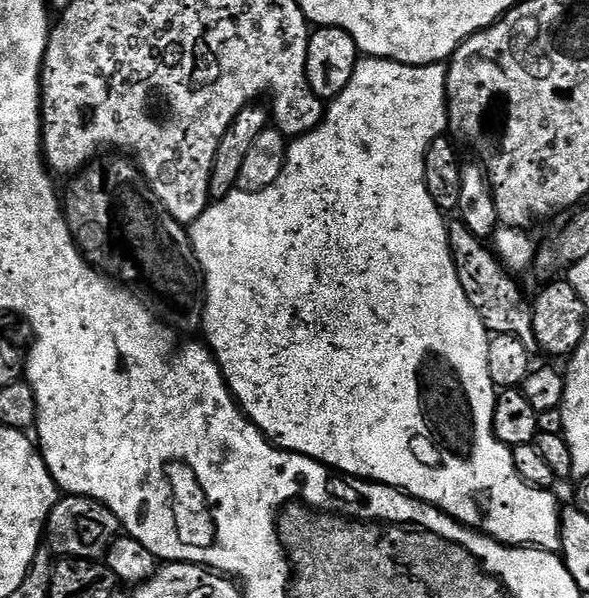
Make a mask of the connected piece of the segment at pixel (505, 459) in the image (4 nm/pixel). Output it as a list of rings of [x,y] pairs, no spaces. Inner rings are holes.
[[[368,57],[358,58],[357,68],[347,81],[347,89],[339,93],[326,106],[325,115],[321,119],[321,124],[306,135],[296,136],[287,146],[287,157],[275,185],[267,185],[267,189],[262,191],[239,191],[234,190],[227,193],[223,199],[210,202],[209,208],[195,220],[188,224],[189,243],[193,247],[193,252],[197,258],[197,263],[201,266],[203,276],[203,298],[205,300],[205,317],[203,320],[204,342],[214,358],[223,377],[228,385],[230,393],[237,401],[237,406],[244,411],[246,417],[259,428],[261,432],[269,438],[269,442],[274,447],[281,447],[291,453],[299,453],[303,457],[311,457],[319,461],[325,467],[331,467],[334,471],[354,479],[364,479],[370,483],[381,483],[385,487],[396,487],[398,491],[404,491],[413,499],[418,499],[424,503],[430,503],[432,507],[440,507],[446,517],[453,523],[461,523],[464,527],[471,527],[475,531],[480,531],[482,535],[490,535],[495,541],[504,543],[506,547],[516,547],[518,549],[536,549],[539,551],[552,551],[554,553],[561,550],[561,512],[562,508],[557,507],[557,499],[553,496],[552,490],[533,487],[523,477],[517,475],[515,461],[513,460],[514,448],[503,445],[493,432],[493,418],[495,417],[495,401],[499,394],[498,388],[493,386],[491,373],[487,373],[487,349],[489,348],[490,333],[483,325],[479,313],[475,313],[475,305],[467,301],[467,293],[463,293],[463,285],[459,285],[459,273],[455,273],[455,261],[451,257],[449,248],[449,229],[446,216],[437,208],[435,201],[431,201],[431,193],[427,193],[425,184],[425,158],[427,149],[431,141],[442,138],[446,134],[449,125],[448,103],[445,96],[445,86],[447,85],[448,73],[445,63],[432,63],[426,67],[412,67],[406,63],[396,63],[390,59],[371,59]]]

